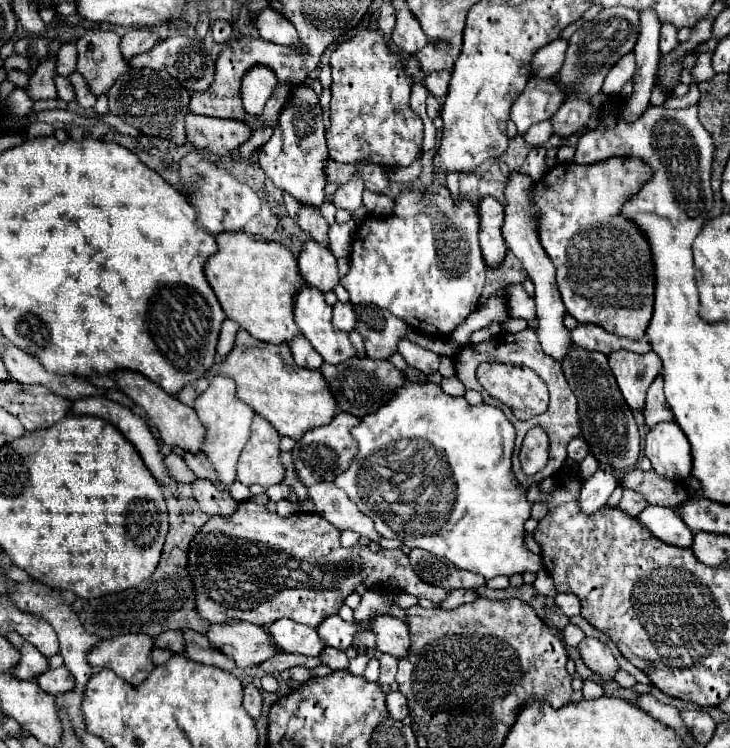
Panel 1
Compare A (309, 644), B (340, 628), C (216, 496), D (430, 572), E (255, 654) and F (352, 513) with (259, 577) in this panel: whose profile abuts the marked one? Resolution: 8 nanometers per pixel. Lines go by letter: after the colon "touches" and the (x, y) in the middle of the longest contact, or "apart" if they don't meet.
A: touches (291, 620)
B: touches (326, 618)
C: touches (227, 515)
D: touches (422, 578)
E: touches (239, 620)
F: touches (328, 521)

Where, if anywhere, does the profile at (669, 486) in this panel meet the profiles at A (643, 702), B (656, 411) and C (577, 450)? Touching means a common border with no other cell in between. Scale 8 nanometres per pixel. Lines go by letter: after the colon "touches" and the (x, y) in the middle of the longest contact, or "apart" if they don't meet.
A: apart
B: apart
C: apart

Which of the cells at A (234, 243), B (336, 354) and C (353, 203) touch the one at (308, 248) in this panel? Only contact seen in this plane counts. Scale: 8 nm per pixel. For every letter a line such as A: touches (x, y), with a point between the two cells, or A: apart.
A: touches (299, 272)
B: touches (316, 288)
C: apart

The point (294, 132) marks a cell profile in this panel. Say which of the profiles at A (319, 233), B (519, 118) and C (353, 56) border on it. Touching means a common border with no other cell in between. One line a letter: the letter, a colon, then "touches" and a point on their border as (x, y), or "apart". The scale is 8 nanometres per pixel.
A: touches (310, 206)
B: apart
C: touches (326, 144)

